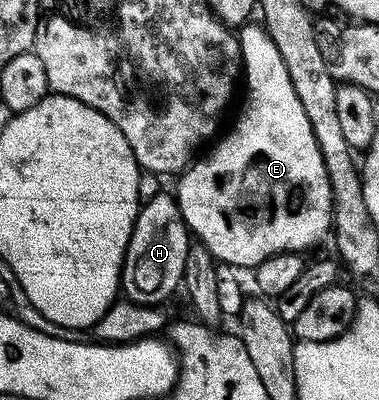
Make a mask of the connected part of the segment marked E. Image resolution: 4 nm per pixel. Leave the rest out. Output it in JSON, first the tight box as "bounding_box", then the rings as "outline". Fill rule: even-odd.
{"bounding_box":[174,24,332,267],"outline":[[[245,24],[238,33],[242,85],[248,88],[244,110],[232,133],[224,138],[221,136],[215,142],[216,149],[210,150],[208,157],[193,160],[179,174],[177,181],[180,182],[174,188],[189,234],[204,245],[217,262],[233,267],[255,267],[277,253],[303,254],[304,249],[329,236],[332,224],[330,181],[322,163],[322,153],[318,151],[314,133],[310,131],[310,121],[302,111],[302,103],[298,103],[298,95],[294,95],[294,85],[290,83],[290,75],[286,75],[286,63],[282,63],[282,55],[278,55],[274,39],[270,39],[263,24],[252,24]]]}

